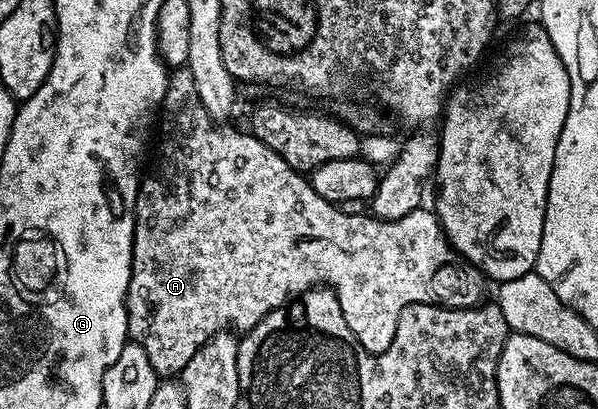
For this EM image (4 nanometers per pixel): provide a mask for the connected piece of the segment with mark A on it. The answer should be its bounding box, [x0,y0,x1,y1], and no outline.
[126,69,485,377]

